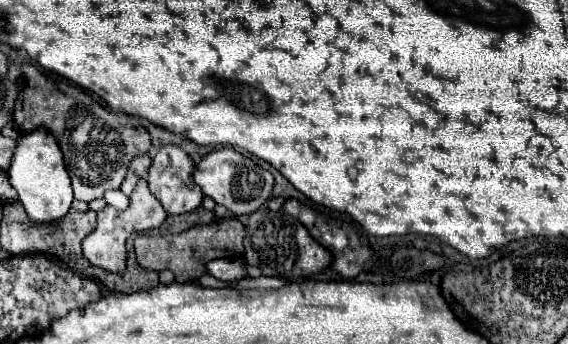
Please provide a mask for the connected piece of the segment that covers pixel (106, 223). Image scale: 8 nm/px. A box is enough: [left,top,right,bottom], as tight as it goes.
[83,179,167,273]

